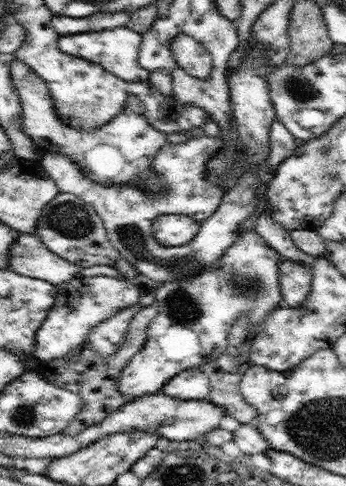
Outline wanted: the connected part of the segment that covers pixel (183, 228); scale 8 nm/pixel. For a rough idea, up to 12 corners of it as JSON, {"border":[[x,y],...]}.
{"border":[[184,214],[159,215],[152,235],[166,247],[188,243],[201,222]]}

